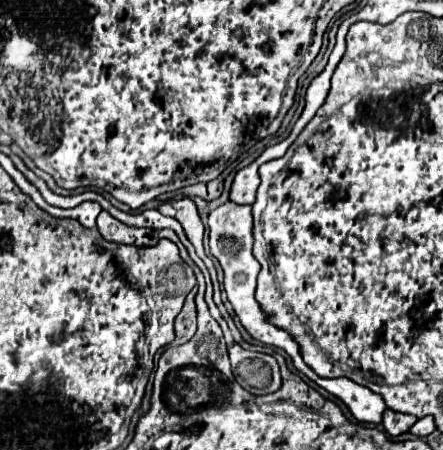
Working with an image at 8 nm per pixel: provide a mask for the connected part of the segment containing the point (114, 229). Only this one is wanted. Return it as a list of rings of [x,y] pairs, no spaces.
[[[102,211],[98,215],[98,231],[106,241],[128,245],[128,225],[114,219],[108,211]]]

